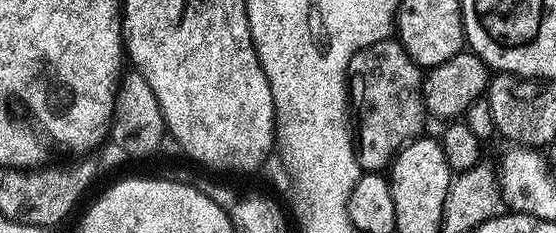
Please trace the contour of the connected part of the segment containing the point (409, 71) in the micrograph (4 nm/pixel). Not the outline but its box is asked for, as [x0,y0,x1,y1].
[348,38,426,173]

